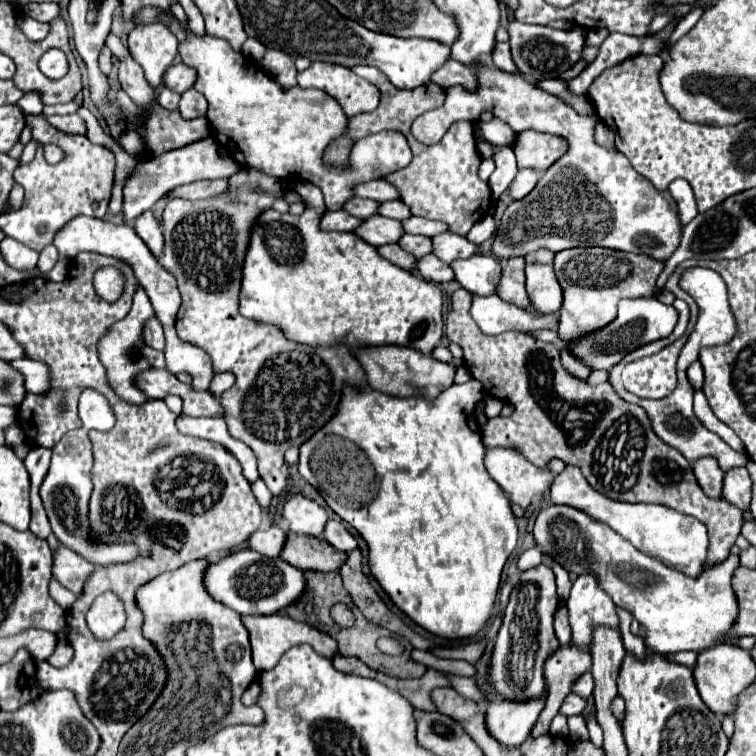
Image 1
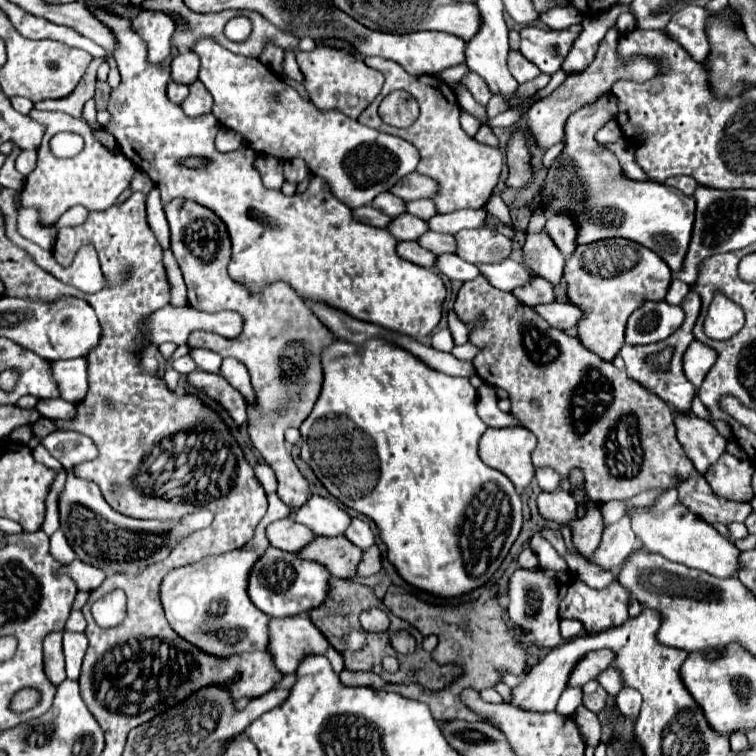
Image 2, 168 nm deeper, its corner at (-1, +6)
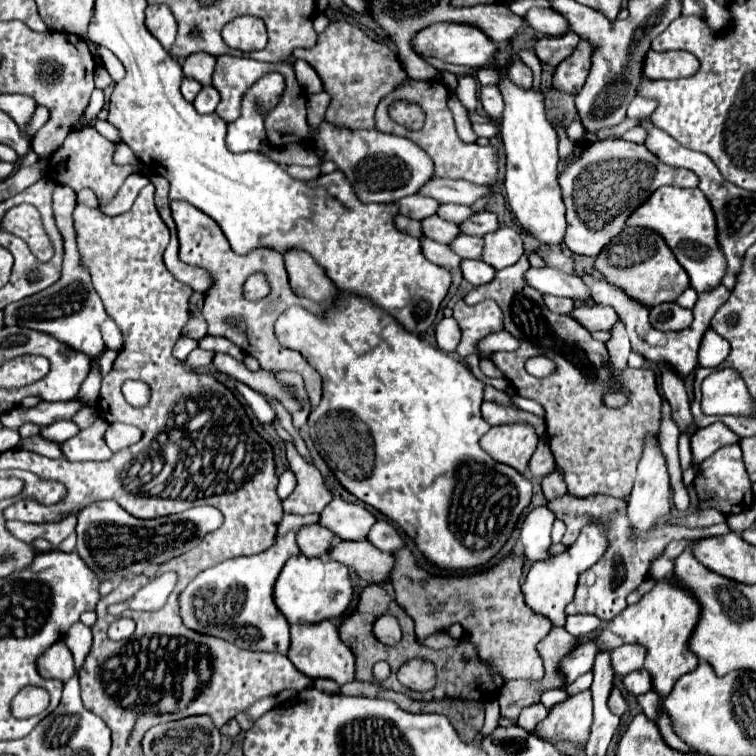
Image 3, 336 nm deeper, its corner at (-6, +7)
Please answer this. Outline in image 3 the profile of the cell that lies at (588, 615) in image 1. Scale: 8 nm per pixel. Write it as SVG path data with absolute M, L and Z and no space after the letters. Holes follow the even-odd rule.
M650 434L648 438L644 438L644 452L638 462L638 472L636 472L632 494L628 498L628 518L634 526L634 532L644 532L660 516L664 516L668 512L670 512L670 476L668 476L668 468L666 468L666 458L660 450L658 438Z

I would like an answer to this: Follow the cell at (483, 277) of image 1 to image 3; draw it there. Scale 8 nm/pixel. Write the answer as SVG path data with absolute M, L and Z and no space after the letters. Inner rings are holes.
M530 268L526 272L526 280L532 288L540 290L542 294L566 296L580 302L592 300L586 284L578 276L564 274L562 270L556 270L556 268Z

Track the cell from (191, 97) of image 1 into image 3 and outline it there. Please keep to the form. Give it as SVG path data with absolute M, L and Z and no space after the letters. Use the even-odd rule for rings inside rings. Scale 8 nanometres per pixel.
M204 86L192 104L200 114L212 114L218 102L220 102L220 94L212 86Z

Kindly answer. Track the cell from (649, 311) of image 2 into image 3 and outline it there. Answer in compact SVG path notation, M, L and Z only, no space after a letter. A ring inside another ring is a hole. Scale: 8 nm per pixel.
M664 302L652 308L650 324L658 330L682 330L692 324L692 310L678 306L676 302Z

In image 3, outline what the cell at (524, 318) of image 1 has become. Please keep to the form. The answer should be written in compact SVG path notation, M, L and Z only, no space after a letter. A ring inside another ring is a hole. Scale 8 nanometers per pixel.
M592 304L592 306L580 306L574 308L572 318L576 318L584 328L588 328L590 332L594 330L612 330L612 326L620 320L620 316L616 314L616 310L602 306L602 304Z

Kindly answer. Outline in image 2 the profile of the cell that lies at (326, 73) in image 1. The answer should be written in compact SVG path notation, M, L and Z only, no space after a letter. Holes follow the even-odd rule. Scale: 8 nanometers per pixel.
M317 43L317 47L309 53L297 51L297 63L305 77L303 85L309 93L309 99L315 103L315 107L325 109L325 111L339 109L341 113L345 113L351 119L357 119L365 111L365 107L371 105L371 101L379 95L383 87L383 75L379 71L369 69L355 55L347 51L331 49L323 43Z

